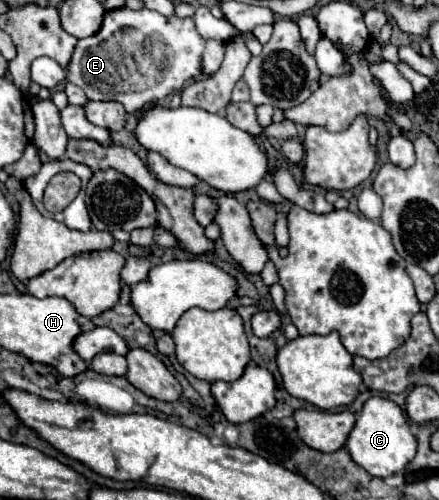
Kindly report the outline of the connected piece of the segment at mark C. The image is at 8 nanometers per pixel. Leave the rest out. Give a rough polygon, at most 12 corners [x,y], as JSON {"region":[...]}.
{"region":[[370,397],[344,447],[384,479],[408,465],[416,437],[396,403]]}

